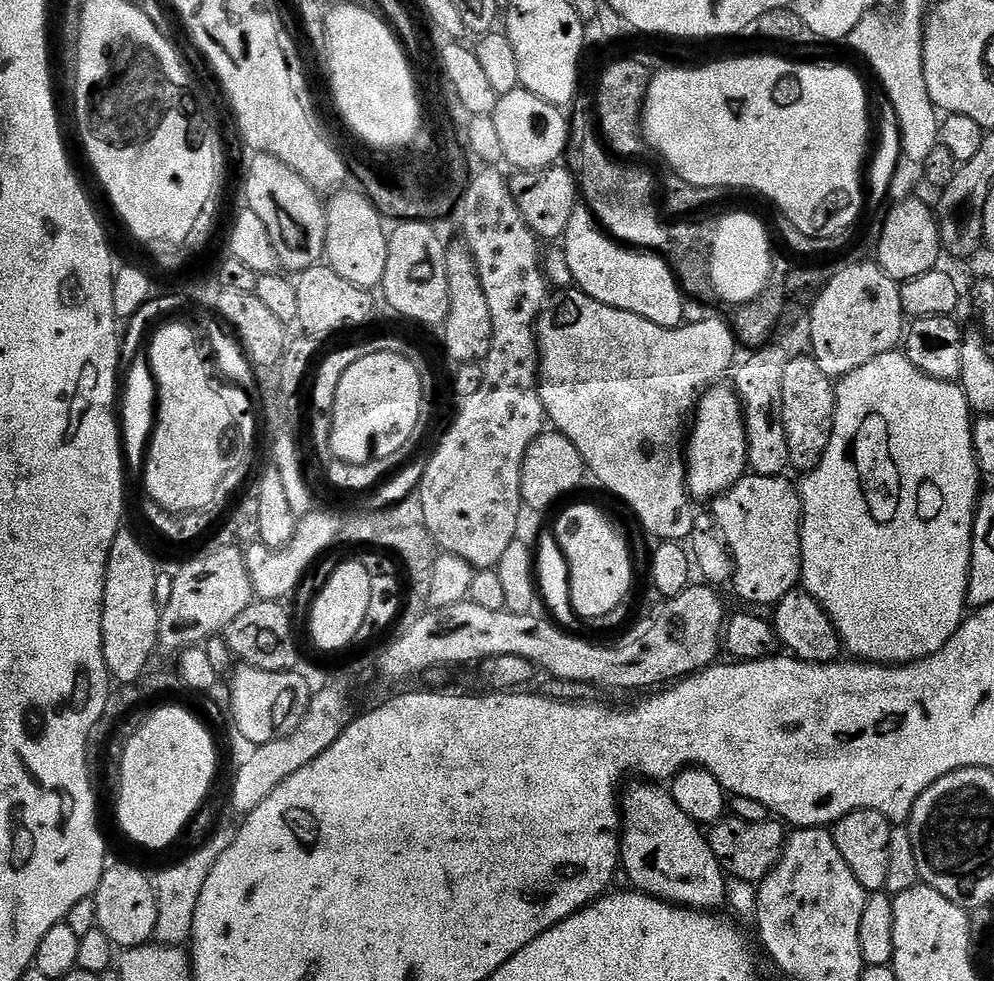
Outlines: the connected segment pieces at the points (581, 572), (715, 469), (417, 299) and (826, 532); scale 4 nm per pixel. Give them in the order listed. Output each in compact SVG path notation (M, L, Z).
M572 504L560 517L556 520L556 528L554 528L554 535L557 542L560 544L561 550L565 554L565 560L569 566L569 594L572 596L572 608L575 615L579 617L580 620L592 620L592 622L598 622L606 614L610 614L610 610L614 610L619 606L619 604L625 603L629 598L628 591L632 588L632 556L628 553L628 544L623 540L622 537L616 533L616 528L595 508L592 504Z
M721 382L704 391L690 424L690 435L686 440L686 467L688 494L693 501L708 502L729 492L749 471L744 405L740 403L740 394L735 387L728 385L727 388L726 385Z
M408 218L405 224L391 229L386 254L386 274L382 293L400 316L420 324L443 325L448 313L448 279L446 278L446 244L434 229L420 218Z
M893 350L893 351L890 351L890 352L887 352L887 353L886 353L886 354L878 354L878 358L874 358L874 359L873 359L873 360L871 360L871 361L870 361L870 362L866 362L866 364L865 364L865 365L864 365L864 366L858 366L858 367L857 367L857 368L856 368L856 369L855 369L855 370L854 370L854 371L853 371L853 372L851 372L851 373L850 373L850 374L846 374L846 375L845 375L845 376L842 376L842 377L839 377L839 380L838 380L838 383L837 383L837 384L836 384L836 413L835 413L835 414L834 414L834 434L830 434L830 446L826 446L826 454L825 454L825 455L824 455L824 457L823 457L823 458L822 458L822 462L821 462L821 463L820 463L820 464L819 464L819 465L818 465L818 466L817 466L817 467L816 467L816 469L815 469L815 470L814 470L814 471L813 471L813 472L809 472L809 473L807 473L807 475L805 475L805 476L804 476L804 477L803 477L803 480L804 480L804 485L803 485L803 484L802 484L802 483L801 483L801 484L800 484L800 485L799 485L799 488L798 488L798 491L799 491L799 493L800 493L800 501L801 501L801 502L802 502L802 506L803 506L803 507L804 507L804 521L803 521L803 522L802 522L802 534L801 534L801 535L800 535L800 537L801 537L801 538L802 538L802 546L801 546L801 547L800 547L800 553L801 553L801 554L802 554L802 570L801 570L801 571L800 571L800 578L801 578L801 581L802 581L802 588L803 588L803 591L806 591L806 592L809 592L809 594L811 594L811 595L812 595L812 597L813 597L813 598L814 598L814 599L816 599L816 601L818 601L818 602L819 602L819 603L820 603L820 605L822 605L822 607L824 607L824 609L825 609L825 610L826 610L826 614L827 614L827 615L828 615L828 617L829 617L829 618L830 618L830 619L831 619L831 620L832 620L832 621L833 621L833 622L834 622L834 626L835 626L835 627L836 627L836 629L837 629L837 630L838 630L838 634L839 634L839 635L840 635L840 642L841 642L841 645L843 645L843 647L844 647L844 648L845 648L845 649L846 649L846 652L847 652L847 655L848 655L848 652L849 652L849 654L850 654L850 655L852 655L852 656L849 656L849 657L852 657L852 658L855 658L855 659L856 659L856 660L857 660L857 661L860 661L860 662L867 662L867 663L870 663L870 664L882 664L882 665L885 665L885 666L899 666L899 665L902 665L902 664L912 664L912 663L914 663L914 662L915 662L915 660L921 660L921 659L922 659L922 658L926 658L926 657L927 657L927 656L929 656L929 655L930 655L930 654L934 654L934 653L935 653L935 652L937 652L937 651L938 651L938 650L942 650L942 646L946 646L946 642L950 642L950 638L951 638L951 637L952 637L952 636L953 636L953 635L954 635L954 634L955 634L955 633L956 633L956 631L958 631L958 629L959 629L959 628L960 628L960 625L961 625L961 624L963 624L963 623L964 623L964 621L965 621L965 619L966 619L966 609L967 609L967 608L968 608L968 575L969 575L969 574L970 574L970 554L971 554L971 553L972 553L972 523L973 523L973 522L974 522L974 514L975 514L975 513L976 513L976 498L977 498L977 493L976 493L976 492L975 492L975 491L973 491L973 492L972 492L972 472L973 472L973 476L974 476L974 469L975 469L975 468L976 468L976 455L975 455L975 454L974 454L974 446L973 446L973 445L972 445L972 421L973 421L973 419L974 419L974 413L973 413L973 410L972 410L972 408L971 408L971 407L970 407L970 405L969 405L969 404L968 404L968 399L967 399L967 398L966 398L966 394L965 394L965 393L964 393L964 392L963 392L963 390L962 390L962 389L961 389L961 388L960 388L960 385L959 385L959 383L956 383L956 382L953 382L953 381L951 381L951 380L939 380L939 379L938 379L938 378L930 378L930 374L922 374L922 370L918 370L918 366L914 366L914 362L910 362L910 358L909 358L909 357L908 357L908 356L905 356L905 355L904 355L904 353L903 353L903 351L900 351L900 350Z

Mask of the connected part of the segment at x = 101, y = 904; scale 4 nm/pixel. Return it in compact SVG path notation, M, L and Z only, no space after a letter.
M128 864L105 867L104 877L100 879L94 899L98 906L96 926L106 934L106 938L110 938L117 949L139 948L155 937L158 902L153 881L146 873L139 872Z

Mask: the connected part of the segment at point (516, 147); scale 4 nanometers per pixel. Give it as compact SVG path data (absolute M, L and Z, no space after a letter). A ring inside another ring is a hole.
M518 87L510 94L499 97L495 108L491 109L494 118L494 127L498 129L500 141L502 141L502 154L507 163L513 164L516 170L535 170L538 168L550 168L557 163L556 160L565 155L568 146L568 121L565 113L557 105L548 104L542 98L530 94L524 88Z

